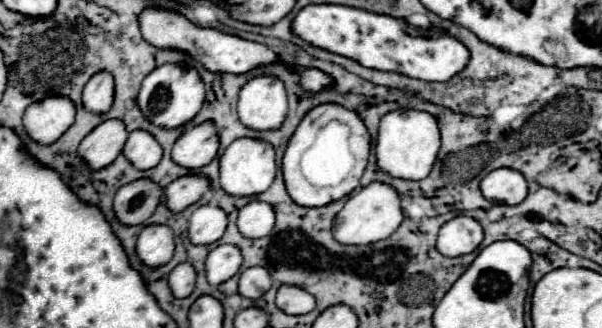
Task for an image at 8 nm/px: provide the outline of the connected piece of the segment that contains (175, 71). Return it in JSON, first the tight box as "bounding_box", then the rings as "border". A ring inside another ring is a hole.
{"bounding_box":[136,64,204,130],"border":[[[164,64],[144,78],[136,102],[144,118],[148,118],[152,124],[174,130],[188,124],[200,112],[204,96],[204,84],[198,78],[196,70],[182,70],[178,64]]]}

